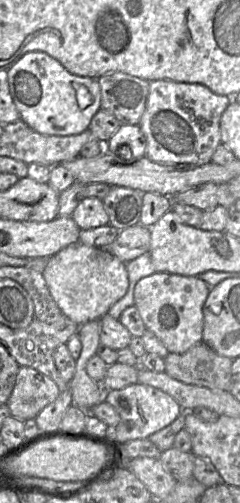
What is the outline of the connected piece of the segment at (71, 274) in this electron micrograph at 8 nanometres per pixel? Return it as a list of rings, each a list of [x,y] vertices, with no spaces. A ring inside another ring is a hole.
[[[73,243],[49,258],[42,273],[51,296],[62,313],[78,325],[100,320],[128,290],[126,263],[108,248]]]

